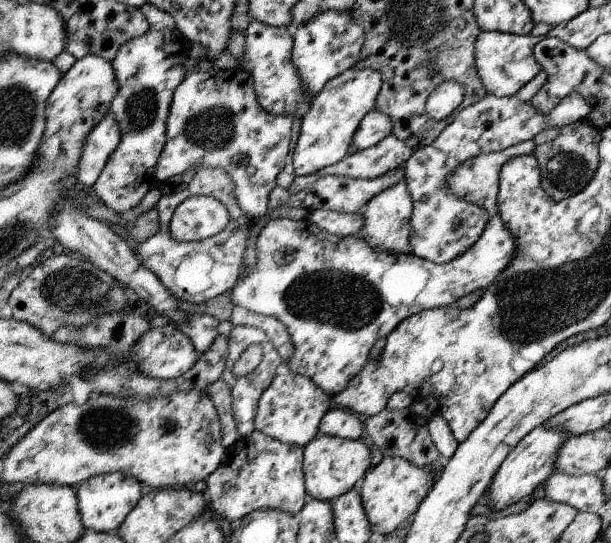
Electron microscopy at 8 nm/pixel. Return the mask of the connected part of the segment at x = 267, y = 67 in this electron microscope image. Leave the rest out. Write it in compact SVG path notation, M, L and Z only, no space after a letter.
M251 19L245 37L245 59L240 68L251 72L253 89L259 105L272 115L296 115L303 118L312 108L317 93L304 89L300 72L292 61L294 38L291 28L274 27Z

